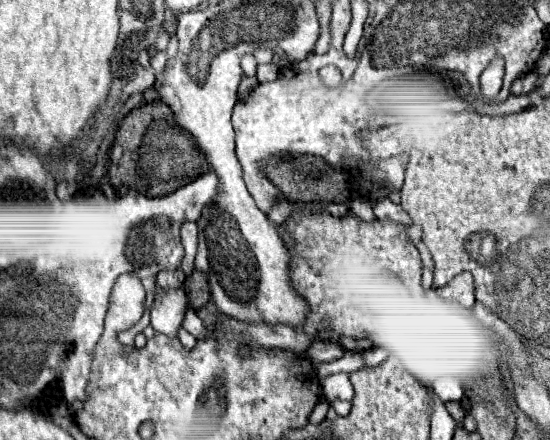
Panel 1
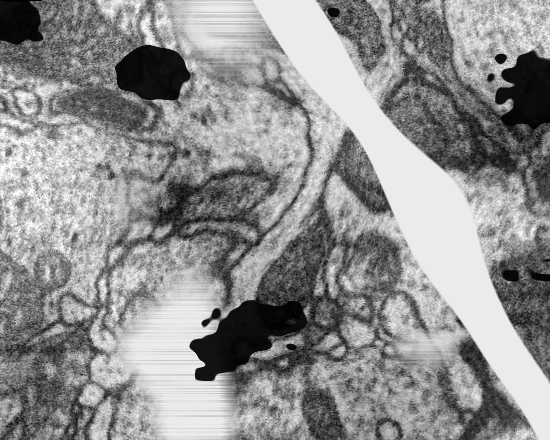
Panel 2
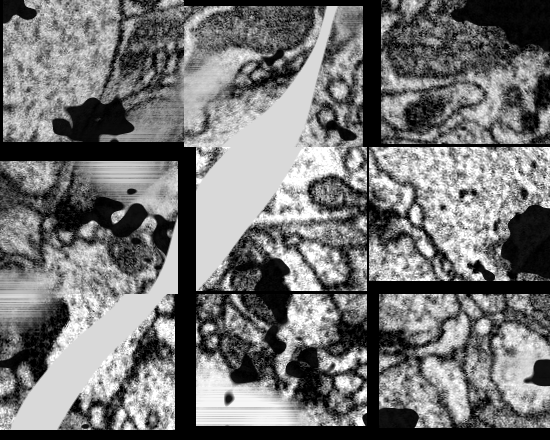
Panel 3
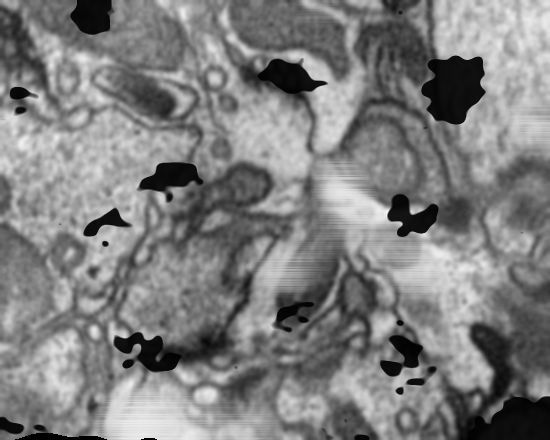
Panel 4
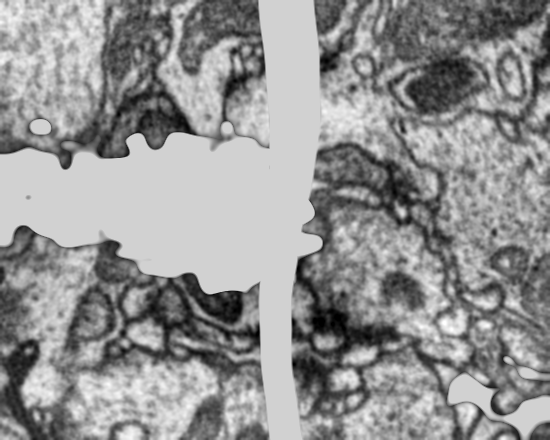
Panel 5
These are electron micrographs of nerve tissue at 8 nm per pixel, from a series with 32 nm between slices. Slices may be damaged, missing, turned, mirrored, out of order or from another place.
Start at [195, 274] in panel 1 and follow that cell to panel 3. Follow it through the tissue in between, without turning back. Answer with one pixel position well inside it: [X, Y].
[210, 300]

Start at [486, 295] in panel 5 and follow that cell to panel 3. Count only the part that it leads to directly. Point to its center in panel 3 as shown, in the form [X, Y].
[493, 303]

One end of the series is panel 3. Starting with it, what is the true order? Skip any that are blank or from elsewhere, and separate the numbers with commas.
3, 4, 5, 2, 1

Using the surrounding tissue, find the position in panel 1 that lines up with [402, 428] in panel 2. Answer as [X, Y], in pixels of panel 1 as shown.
[135, 426]

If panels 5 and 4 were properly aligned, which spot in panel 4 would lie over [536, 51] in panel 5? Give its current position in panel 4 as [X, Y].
[40, 53]

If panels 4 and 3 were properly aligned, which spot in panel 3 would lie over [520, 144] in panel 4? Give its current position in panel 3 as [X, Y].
[13, 135]

